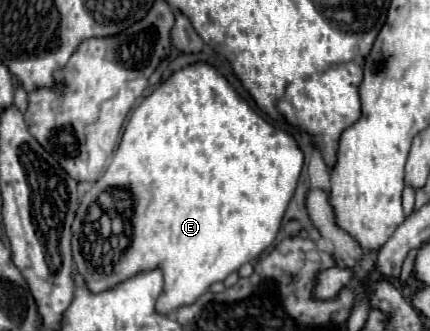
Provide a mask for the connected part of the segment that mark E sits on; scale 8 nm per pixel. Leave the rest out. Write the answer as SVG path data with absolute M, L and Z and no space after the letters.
M197 61L189 67L183 67L175 71L165 83L161 83L149 97L141 101L141 105L133 111L125 133L121 137L121 143L115 151L113 161L109 163L107 171L103 177L91 187L89 193L81 199L81 205L77 209L75 221L73 221L73 259L75 259L75 269L83 275L87 287L97 293L113 287L113 283L121 283L123 279L129 279L141 271L159 267L165 277L165 287L157 299L157 311L159 313L171 313L177 307L193 303L197 297L201 297L213 283L223 281L229 273L237 271L241 265L257 259L269 245L273 245L281 219L285 215L285 209L295 193L299 175L303 169L303 151L297 143L297 139L271 123L267 123L259 113L255 113L249 103L233 89L233 85L225 79L223 73L219 73L213 65Z

